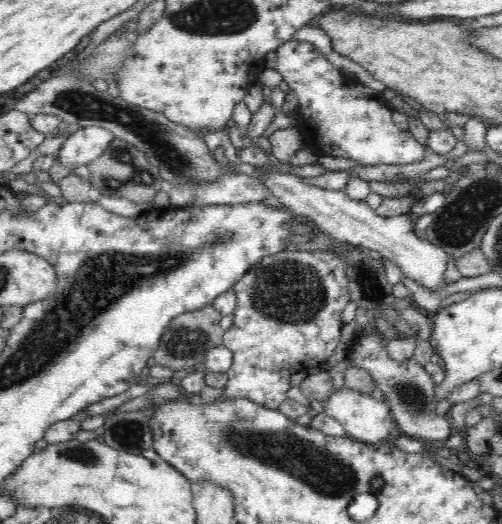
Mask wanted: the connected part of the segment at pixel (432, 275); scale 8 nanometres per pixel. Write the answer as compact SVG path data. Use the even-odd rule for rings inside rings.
M274 171L272 175L261 176L258 180L285 208L296 216L311 219L322 233L354 246L361 245L367 250L378 251L383 259L396 263L405 277L423 287L437 289L448 284L445 282L445 271L450 255L433 243L417 238L409 213L394 217L379 216L365 200L353 200L345 191L307 185L302 178L292 174L284 175Z

